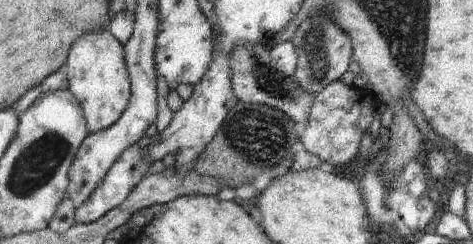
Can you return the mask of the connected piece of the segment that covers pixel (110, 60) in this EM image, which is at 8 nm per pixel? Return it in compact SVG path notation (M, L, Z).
M107 28L85 32L69 48L64 67L69 91L83 108L89 134L110 128L121 118L130 100L130 81L125 63L124 45Z

